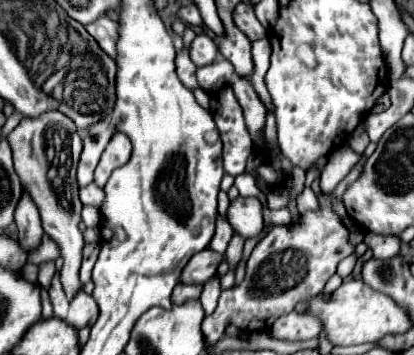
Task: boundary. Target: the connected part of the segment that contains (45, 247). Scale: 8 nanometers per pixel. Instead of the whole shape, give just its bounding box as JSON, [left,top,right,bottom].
[27,234,60,265]

